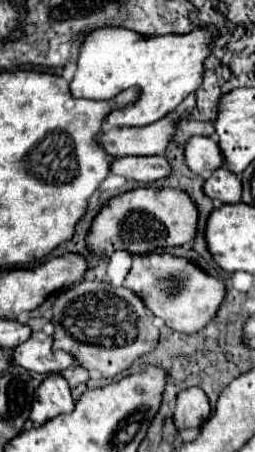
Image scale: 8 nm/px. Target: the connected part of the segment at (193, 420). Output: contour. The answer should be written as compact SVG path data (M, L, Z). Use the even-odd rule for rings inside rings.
M191 387L177 395L177 407L173 415L177 431L199 429L207 417L209 417L209 399L203 389Z

